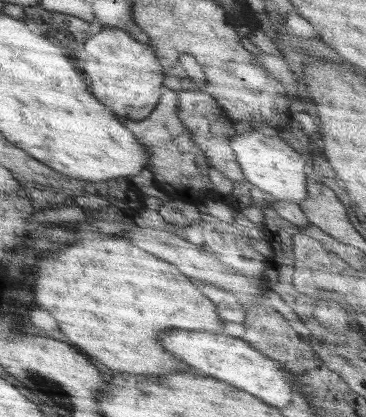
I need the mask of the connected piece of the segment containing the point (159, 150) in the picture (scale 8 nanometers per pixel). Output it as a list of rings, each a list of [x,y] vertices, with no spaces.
[[[163,89],[160,100],[150,116],[144,120],[133,122],[124,117],[122,125],[130,129],[136,137],[140,138],[140,144],[149,150],[149,167],[157,185],[169,184],[179,191],[190,189],[209,191],[214,187],[208,179],[209,161],[205,153],[191,138],[184,123],[178,119],[178,92]]]

